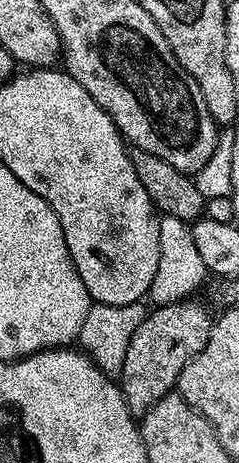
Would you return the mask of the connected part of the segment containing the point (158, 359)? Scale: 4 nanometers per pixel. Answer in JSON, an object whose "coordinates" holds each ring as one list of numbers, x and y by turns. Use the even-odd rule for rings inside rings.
{"coordinates":[[181,300,166,305,155,305,146,319,132,332,132,344,124,355,124,368,120,375,122,395,131,414,147,414,166,394,177,387,180,372,197,354,204,352,212,325,212,314,194,300]]}

